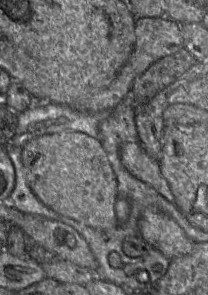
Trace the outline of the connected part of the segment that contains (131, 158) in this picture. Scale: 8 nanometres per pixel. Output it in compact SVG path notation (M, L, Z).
M139 142L124 143L120 148L120 159L131 175L153 187L169 202L175 203L169 184L160 172L158 161L148 155Z

